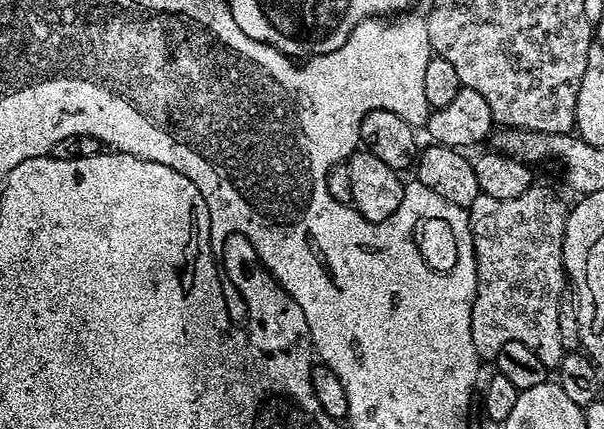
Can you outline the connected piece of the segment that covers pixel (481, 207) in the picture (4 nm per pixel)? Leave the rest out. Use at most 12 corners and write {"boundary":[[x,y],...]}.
{"boundary":[[534,186],[468,208],[482,361],[559,336],[567,204]]}

